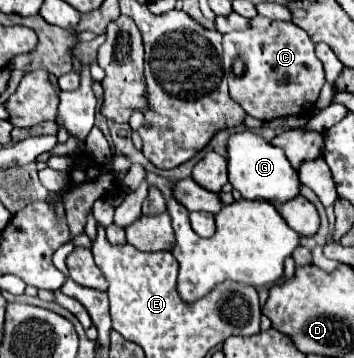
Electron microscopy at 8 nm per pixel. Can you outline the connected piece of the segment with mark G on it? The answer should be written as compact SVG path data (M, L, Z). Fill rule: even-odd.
M252 132L232 134L228 140L228 178L234 190L246 200L268 200L276 208L284 202L300 196L300 174L282 154L282 148L272 146L262 136Z

